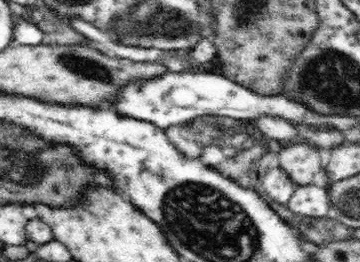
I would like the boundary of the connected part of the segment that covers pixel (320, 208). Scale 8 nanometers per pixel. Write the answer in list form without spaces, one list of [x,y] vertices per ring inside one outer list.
[[[312,184],[296,185],[295,192],[289,200],[289,210],[313,218],[327,217],[334,213],[328,189]]]

